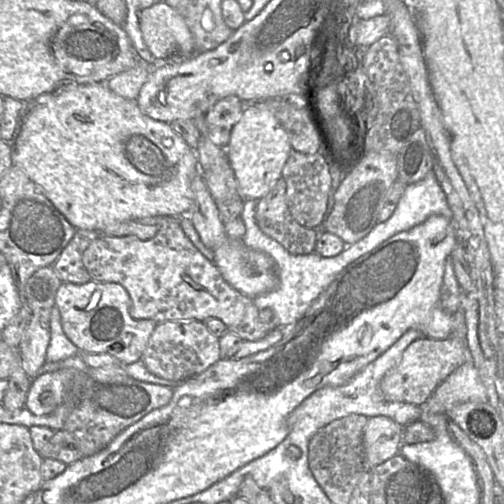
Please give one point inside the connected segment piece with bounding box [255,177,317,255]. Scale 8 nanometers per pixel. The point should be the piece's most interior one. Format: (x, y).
(273, 217)

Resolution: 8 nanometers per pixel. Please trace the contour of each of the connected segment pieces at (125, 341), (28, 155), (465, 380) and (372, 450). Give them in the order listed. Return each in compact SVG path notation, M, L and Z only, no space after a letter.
M88 281L85 284L62 283L55 296L55 307L61 315L62 329L79 352L108 354L117 358L122 365L140 361L149 338L157 323L150 319L134 319L130 314L131 299L128 292L117 283Z
M107 81L78 84L74 89L65 90L59 94L53 94L53 92L43 93L32 100L23 102L23 108L18 116L10 142L12 164L23 170L75 229L101 234L108 226L114 226L128 220L182 215L188 215L190 218L190 211L194 204L191 181L194 176L201 172L195 150L175 133L170 124L146 116L140 111L136 101L115 94L108 88L106 83Z
M469 360L438 385L422 406L429 412L447 415L455 404L486 401L486 388L473 362Z
M386 416L369 417L363 433L367 469L398 454L404 426Z

